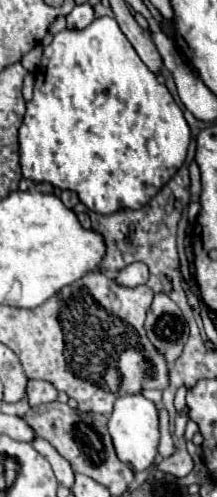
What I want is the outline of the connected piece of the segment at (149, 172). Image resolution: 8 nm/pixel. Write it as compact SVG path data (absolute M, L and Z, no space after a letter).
M111 16L95 18L83 30L61 30L59 34L55 34L53 42L49 46L45 46L43 58L41 58L39 66L43 66L43 68L37 68L37 72L35 72L33 100L27 102L27 114L25 114L25 120L23 120L23 124L21 124L21 128L18 131L20 146L19 162L21 170L23 170L23 178L33 180L33 182L49 182L49 184L53 184L57 188L75 190L79 194L79 200L89 210L99 212L99 214L111 214L111 212L117 212L119 208L133 208L133 210L135 208L143 208L151 200L151 196L155 196L155 192L159 192L159 188L185 162L189 140L191 140L191 132L189 132L189 126L187 126L187 122L183 118L183 112L175 104L175 100L169 94L169 90L157 80L157 76L151 76L151 70L137 56L135 48L131 46L131 42L127 40L127 36L121 32L117 20L111 18Z

